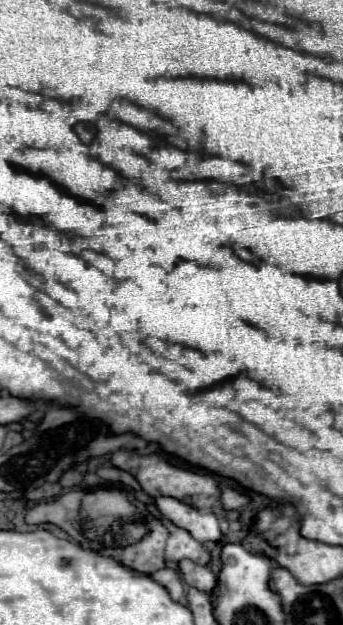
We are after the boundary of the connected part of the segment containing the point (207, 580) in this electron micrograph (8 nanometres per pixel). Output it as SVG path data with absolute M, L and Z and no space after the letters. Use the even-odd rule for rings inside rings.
M189 559L179 561L179 567L177 567L177 569L179 569L181 579L183 579L187 585L191 585L191 587L203 591L203 593L211 593L213 587L217 585L215 575L213 575L207 567L201 567L201 565L197 565L197 563L189 561Z

